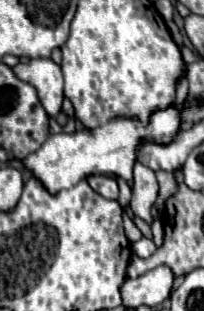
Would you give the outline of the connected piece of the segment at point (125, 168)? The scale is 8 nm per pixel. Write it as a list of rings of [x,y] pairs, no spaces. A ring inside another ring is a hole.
[[[174,106],[166,110],[158,110],[150,116],[148,124],[142,124],[138,120],[124,120],[114,118],[104,126],[98,126],[94,130],[82,130],[74,134],[50,134],[48,140],[30,156],[22,160],[24,168],[36,178],[50,194],[56,194],[64,188],[72,188],[80,180],[92,176],[92,174],[112,174],[118,178],[124,178],[132,186],[132,166],[136,162],[138,142],[140,140],[156,140],[156,142],[172,142],[172,138],[180,130],[180,110]],[[90,140],[98,140],[90,146]]]

